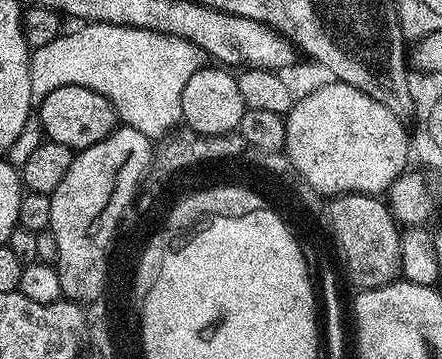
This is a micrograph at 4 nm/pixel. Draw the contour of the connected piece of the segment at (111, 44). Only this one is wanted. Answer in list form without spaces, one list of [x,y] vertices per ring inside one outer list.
[[[85,23],[78,31],[63,33],[55,41],[47,41],[47,45],[36,48],[29,57],[29,72],[31,73],[31,89],[34,96],[43,97],[47,93],[51,93],[55,89],[59,89],[63,85],[79,85],[91,89],[95,93],[99,93],[103,97],[109,99],[109,104],[113,106],[113,111],[116,113],[118,120],[126,127],[134,127],[139,129],[139,133],[143,133],[150,141],[160,140],[162,137],[168,136],[174,130],[176,123],[182,122],[181,106],[183,105],[183,89],[187,85],[187,81],[191,81],[191,77],[197,71],[197,68],[202,66],[203,55],[198,51],[197,46],[193,43],[188,43],[186,39],[180,39],[174,35],[164,35],[163,33],[155,33],[147,29],[135,29],[134,27],[113,27],[109,23]]]

